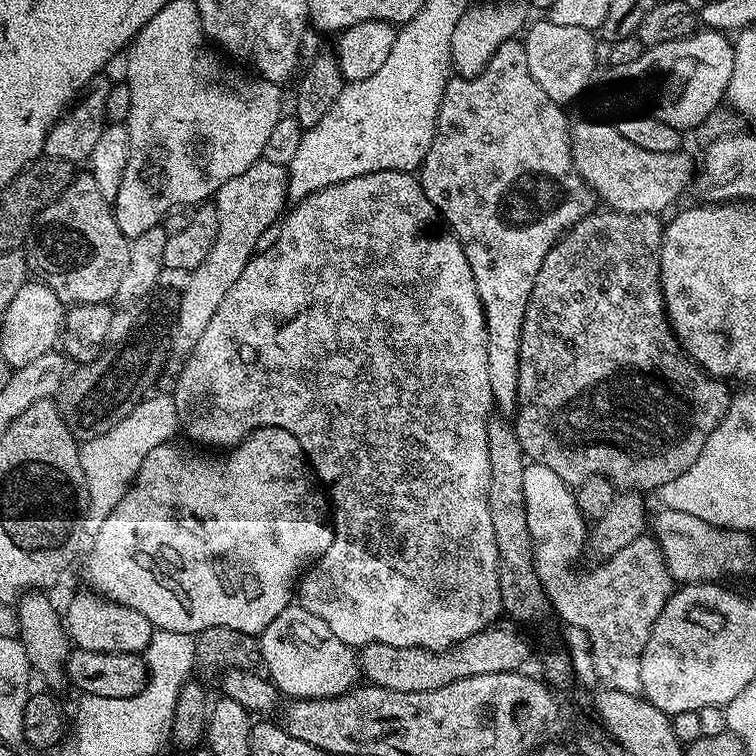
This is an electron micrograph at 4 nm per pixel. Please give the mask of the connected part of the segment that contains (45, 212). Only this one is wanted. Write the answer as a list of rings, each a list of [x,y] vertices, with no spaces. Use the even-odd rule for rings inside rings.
[[[73,175],[72,184],[66,186],[62,195],[41,208],[26,236],[26,255],[31,275],[38,278],[39,283],[50,286],[50,290],[58,294],[65,306],[109,303],[111,296],[119,293],[122,278],[130,265],[131,243],[122,230],[118,230],[113,205],[102,198],[102,190],[98,190],[98,182],[94,182],[92,175],[83,175]]]

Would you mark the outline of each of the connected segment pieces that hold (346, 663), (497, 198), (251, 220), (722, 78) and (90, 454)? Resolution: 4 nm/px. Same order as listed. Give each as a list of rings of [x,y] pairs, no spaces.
[[[290,606],[282,610],[282,614],[260,633],[258,643],[263,667],[268,667],[267,675],[280,694],[293,700],[341,696],[361,679],[357,653],[334,638],[330,626],[326,626],[322,618],[314,618],[305,608]]]
[[[508,39],[498,46],[489,60],[489,64],[476,77],[449,79],[446,90],[442,94],[442,102],[436,119],[434,142],[430,142],[430,150],[424,163],[418,169],[418,179],[426,198],[436,207],[437,212],[446,221],[447,227],[458,237],[464,247],[466,258],[470,262],[470,270],[474,274],[474,286],[478,286],[480,301],[484,307],[484,321],[488,331],[486,342],[486,362],[490,370],[490,390],[492,403],[501,413],[512,414],[516,410],[518,394],[518,354],[520,353],[520,335],[522,322],[526,314],[526,302],[530,298],[530,290],[534,290],[534,278],[538,278],[538,270],[542,270],[542,258],[550,254],[550,250],[560,241],[565,232],[569,232],[582,218],[589,216],[598,204],[598,197],[589,188],[587,182],[578,174],[572,161],[572,137],[570,135],[570,119],[561,105],[554,103],[550,94],[534,82],[534,74],[530,74],[530,66],[526,66],[526,50],[519,39]]]
[[[263,158],[255,160],[249,168],[242,170],[242,174],[238,174],[238,178],[230,178],[226,186],[217,190],[214,203],[218,214],[218,238],[214,238],[214,247],[210,254],[206,254],[206,262],[187,273],[185,280],[188,281],[184,284],[180,305],[176,312],[174,308],[171,351],[175,355],[177,352],[180,358],[187,357],[194,346],[198,346],[198,338],[202,338],[218,306],[222,306],[222,298],[230,294],[230,286],[242,278],[242,270],[246,270],[261,247],[260,239],[267,234],[272,223],[275,225],[281,219],[284,204],[289,203],[287,167]]]
[[[697,30],[692,33],[690,36],[683,36],[677,40],[667,40],[662,42],[658,46],[653,48],[645,48],[642,58],[638,58],[638,62],[630,62],[626,66],[615,69],[614,75],[616,75],[616,80],[612,80],[604,89],[600,92],[600,104],[604,108],[617,108],[620,111],[620,114],[647,114],[658,118],[662,122],[666,122],[670,126],[681,130],[689,130],[688,128],[696,128],[716,107],[719,106],[720,100],[725,99],[728,83],[730,82],[730,74],[734,74],[734,50],[732,49],[732,40],[729,39],[725,33],[722,33],[717,30]]]
[[[171,395],[145,396],[118,426],[110,426],[106,434],[98,434],[98,438],[90,438],[80,444],[80,457],[82,458],[82,474],[86,474],[88,487],[88,510],[84,514],[85,529],[99,530],[102,522],[110,518],[114,506],[122,502],[128,488],[136,481],[142,462],[146,462],[146,454],[158,446],[169,443],[172,436],[178,432],[178,410],[174,406]]]

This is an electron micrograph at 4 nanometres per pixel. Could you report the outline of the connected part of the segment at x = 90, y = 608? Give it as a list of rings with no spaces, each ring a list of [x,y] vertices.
[[[91,590],[76,592],[68,600],[68,609],[63,609],[62,623],[69,641],[82,650],[95,652],[143,653],[152,640],[153,626],[145,616],[130,606],[108,600]]]

